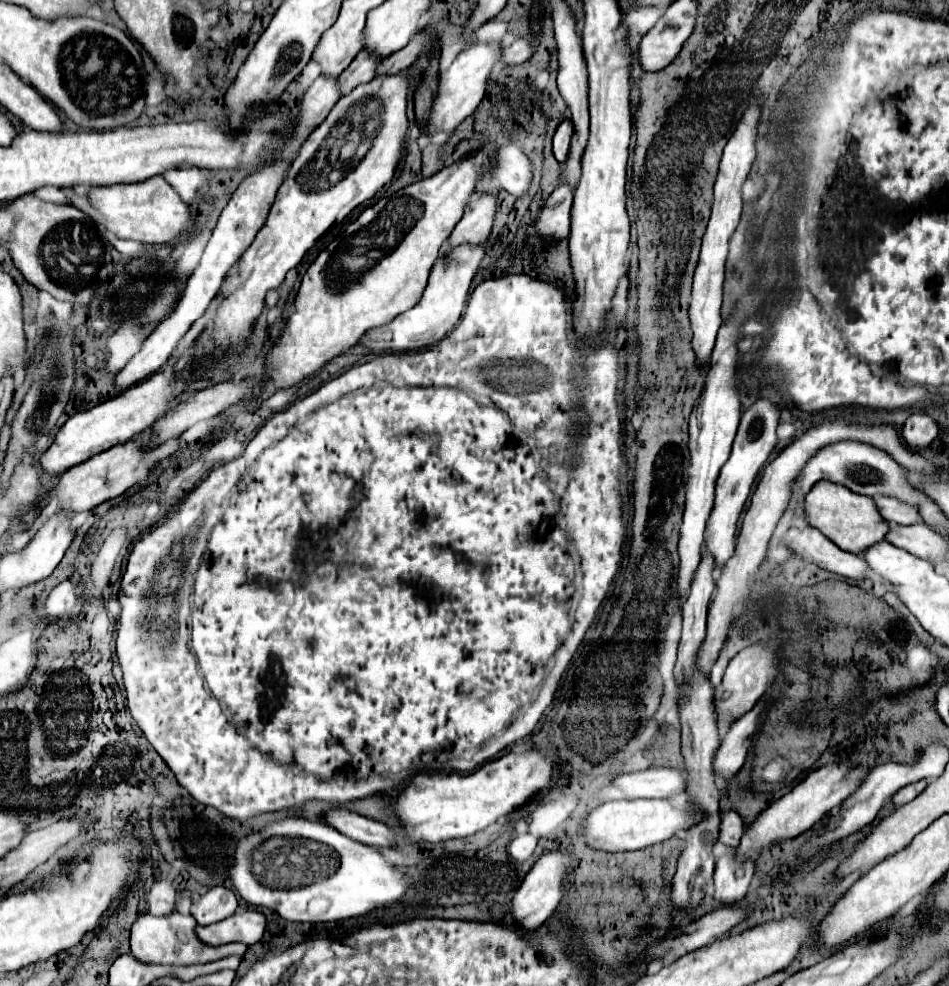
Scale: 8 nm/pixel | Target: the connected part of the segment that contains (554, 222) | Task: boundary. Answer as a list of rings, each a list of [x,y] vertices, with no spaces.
[[[563,182],[547,200],[545,208],[537,218],[537,232],[543,238],[565,238],[569,236],[571,226],[571,206],[573,206],[575,188],[569,182]]]

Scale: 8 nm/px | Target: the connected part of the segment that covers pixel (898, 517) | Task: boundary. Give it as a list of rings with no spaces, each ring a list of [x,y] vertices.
[[[877,496],[875,502],[879,506],[879,512],[885,514],[885,518],[889,522],[903,524],[903,526],[923,522],[923,518],[919,514],[919,506],[909,506],[907,502],[901,502],[901,500],[891,498],[891,496]]]

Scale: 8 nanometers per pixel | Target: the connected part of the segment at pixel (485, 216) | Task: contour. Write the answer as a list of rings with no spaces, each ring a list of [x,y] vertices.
[[[481,194],[475,202],[471,202],[463,218],[455,226],[445,252],[453,250],[463,242],[471,242],[471,244],[483,242],[483,238],[487,238],[493,228],[497,208],[499,208],[499,200],[495,194]]]

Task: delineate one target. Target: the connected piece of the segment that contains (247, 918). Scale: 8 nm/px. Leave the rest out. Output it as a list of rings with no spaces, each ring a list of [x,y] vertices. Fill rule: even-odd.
[[[239,910],[231,918],[211,926],[197,926],[197,938],[207,946],[223,946],[229,942],[257,944],[265,932],[265,916],[257,910]]]

